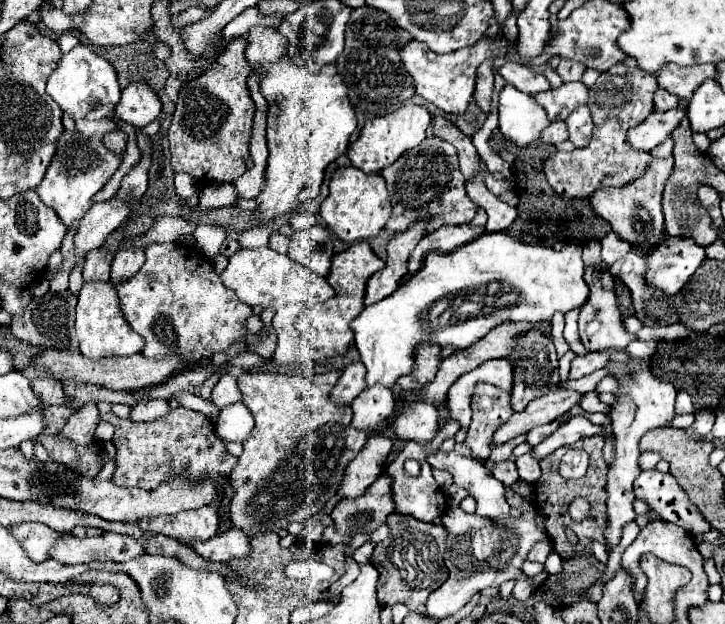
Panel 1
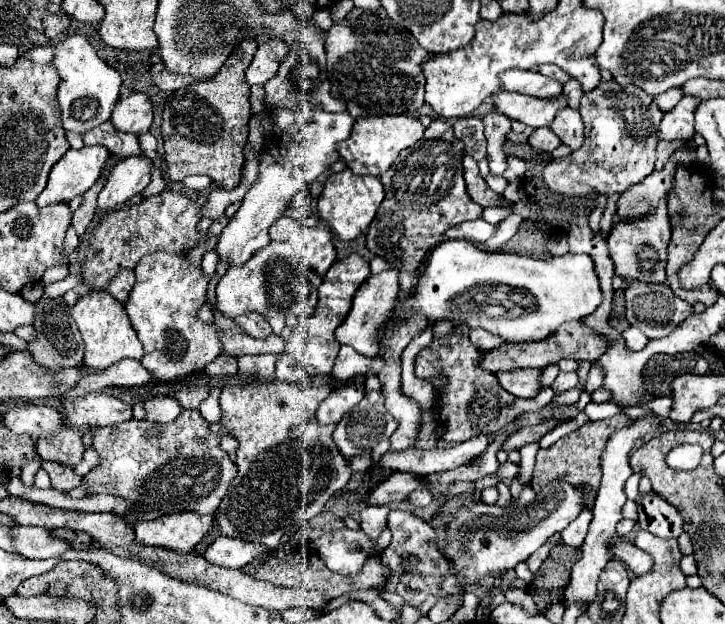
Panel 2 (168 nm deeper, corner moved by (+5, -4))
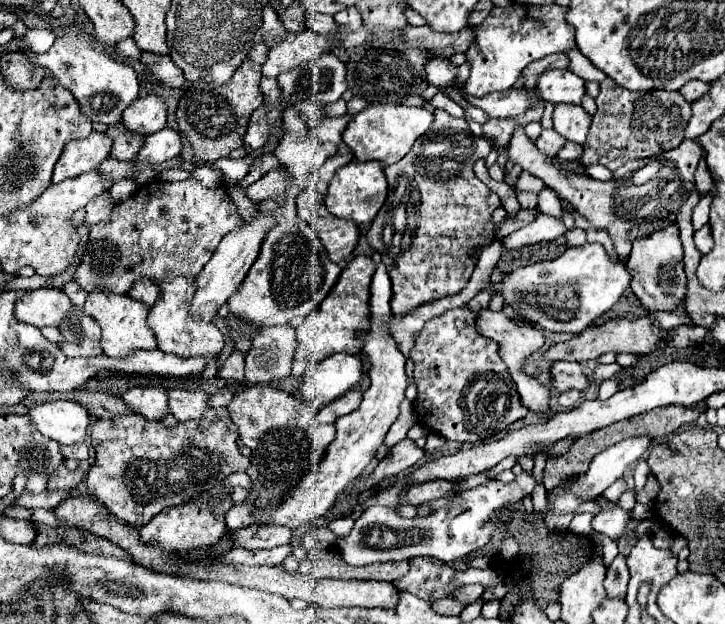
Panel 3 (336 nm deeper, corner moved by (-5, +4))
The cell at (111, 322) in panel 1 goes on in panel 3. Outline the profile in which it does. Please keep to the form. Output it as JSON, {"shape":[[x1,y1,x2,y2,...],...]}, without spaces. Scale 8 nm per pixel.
{"shape":[[95,290,87,296,87,302,83,306,85,314,95,318,101,326,101,348,111,358,125,358,133,350,153,350,157,346,155,336,151,328,147,326,147,314,149,306,129,298,127,294,113,294,113,292,101,292]]}

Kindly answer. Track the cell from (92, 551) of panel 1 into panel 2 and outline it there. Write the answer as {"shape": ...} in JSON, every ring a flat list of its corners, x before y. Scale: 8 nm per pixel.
{"shape":[[17,524,11,528,11,536,13,536,17,554,21,554,23,558,33,558,33,560,45,560,49,556,57,556,57,554,73,548,65,540,53,538,49,534,49,530,35,528,35,526]]}

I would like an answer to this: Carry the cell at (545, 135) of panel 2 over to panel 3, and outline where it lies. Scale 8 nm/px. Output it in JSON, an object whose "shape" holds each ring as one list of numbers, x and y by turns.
{"shape":[[543,130,541,136,535,140,535,146,547,156,555,156,565,146,565,140,555,130]]}

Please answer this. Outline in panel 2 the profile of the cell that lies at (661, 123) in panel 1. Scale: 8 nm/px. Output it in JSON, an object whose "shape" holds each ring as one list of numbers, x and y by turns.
{"shape":[[683,96,683,100,665,114,659,126,661,140,691,140,693,138,693,112,701,104,695,96]]}

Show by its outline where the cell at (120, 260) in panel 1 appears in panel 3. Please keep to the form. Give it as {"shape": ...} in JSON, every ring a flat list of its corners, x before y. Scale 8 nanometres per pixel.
{"shape":[[141,278,141,280,137,280,137,282,131,286,131,290,129,290,127,294,129,294,131,298,147,304,147,306,153,306,153,302,155,302,157,296,159,296,159,288,157,288,157,284,155,284,153,280]]}

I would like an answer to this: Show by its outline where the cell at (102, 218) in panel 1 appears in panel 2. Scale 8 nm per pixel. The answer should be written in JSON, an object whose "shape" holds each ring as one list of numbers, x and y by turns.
{"shape":[[129,156,117,162,117,166,107,176,107,182,97,198,97,208,101,212,113,210,113,206,127,202,131,196,143,192,151,180,153,162,147,156]]}

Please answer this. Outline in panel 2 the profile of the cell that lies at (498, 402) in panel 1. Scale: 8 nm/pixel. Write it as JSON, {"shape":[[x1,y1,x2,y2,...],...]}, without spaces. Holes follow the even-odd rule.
{"shape":[[453,332,443,338,433,338,431,344,427,348,423,348,415,358,415,376,429,382,441,400,437,414,441,414,439,416,441,426,445,428,443,440,447,440,447,442,457,444,457,442,465,442,465,440,477,436,479,432,471,428,471,422,503,424,503,422,511,422,517,416,523,416,523,414,529,414,535,410,543,412,543,408,551,402,551,396,549,396,549,400,545,396,545,392,551,392,551,388,545,388,537,398,531,398,531,400,517,398,517,396,509,394,507,390,503,390,497,376,479,366,479,358,483,358,483,356,485,356,485,350,471,344,469,336,465,336,461,332],[437,376,443,376,441,386,437,382]]}

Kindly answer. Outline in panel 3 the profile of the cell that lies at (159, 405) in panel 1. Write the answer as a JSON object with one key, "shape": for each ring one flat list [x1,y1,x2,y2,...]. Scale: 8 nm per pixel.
{"shape":[[169,390,169,414,175,416,179,422,199,418,207,408,207,394,203,392,189,392,189,390]]}

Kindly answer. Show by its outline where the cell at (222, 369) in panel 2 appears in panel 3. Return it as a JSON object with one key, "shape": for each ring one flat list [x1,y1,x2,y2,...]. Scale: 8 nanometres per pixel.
{"shape":[[233,350,231,356,225,360,225,364,219,368,219,378,225,380,243,380,245,370,245,354,239,350]]}

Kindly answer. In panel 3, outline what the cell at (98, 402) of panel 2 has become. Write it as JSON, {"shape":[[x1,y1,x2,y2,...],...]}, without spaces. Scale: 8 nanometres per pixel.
{"shape":[[131,388,119,396,135,414,149,420,159,420,167,410,167,390,163,388]]}

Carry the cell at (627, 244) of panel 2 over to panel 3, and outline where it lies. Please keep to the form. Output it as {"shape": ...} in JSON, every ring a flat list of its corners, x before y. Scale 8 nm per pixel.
{"shape":[[677,224,635,240,631,256,627,258,627,268,631,268,631,290,647,310,665,312,679,304,685,298,687,280,683,272,683,250]]}

